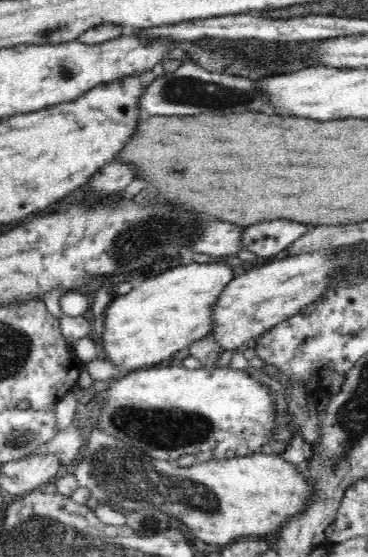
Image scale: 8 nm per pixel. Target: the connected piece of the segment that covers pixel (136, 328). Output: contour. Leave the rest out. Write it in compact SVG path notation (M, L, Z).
M190 261L189 264L179 265L173 269L168 268L159 275L148 277L139 286L130 290L128 294L114 298L107 306L104 328L102 328L104 352L108 354L106 361L124 373L147 369L154 367L154 364L158 364L162 360L172 360L176 352L182 348L188 348L188 344L194 340L212 336L212 332L214 332L214 319L212 319L214 304L220 298L220 293L226 288L228 281L233 278L234 272L225 263Z

